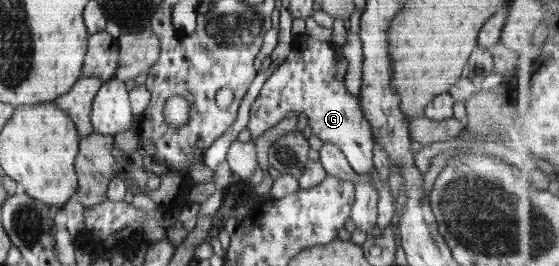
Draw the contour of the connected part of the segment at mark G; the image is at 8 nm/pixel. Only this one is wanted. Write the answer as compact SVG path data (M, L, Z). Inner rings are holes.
M310 35L293 37L289 55L265 80L259 95L249 109L248 129L252 140L256 140L268 129L280 123L289 112L305 112L309 119L312 135L317 135L323 143L336 144L351 168L358 174L370 173L373 170L374 135L371 124L361 112L357 98L351 96L344 88L345 73L348 61L339 57L333 44L315 40Z

